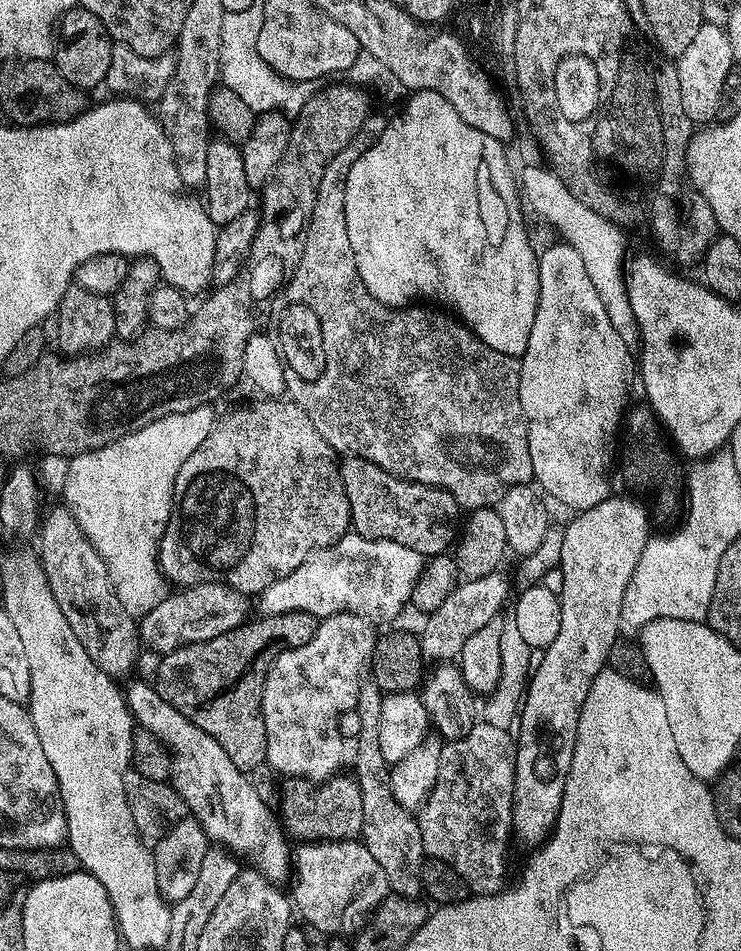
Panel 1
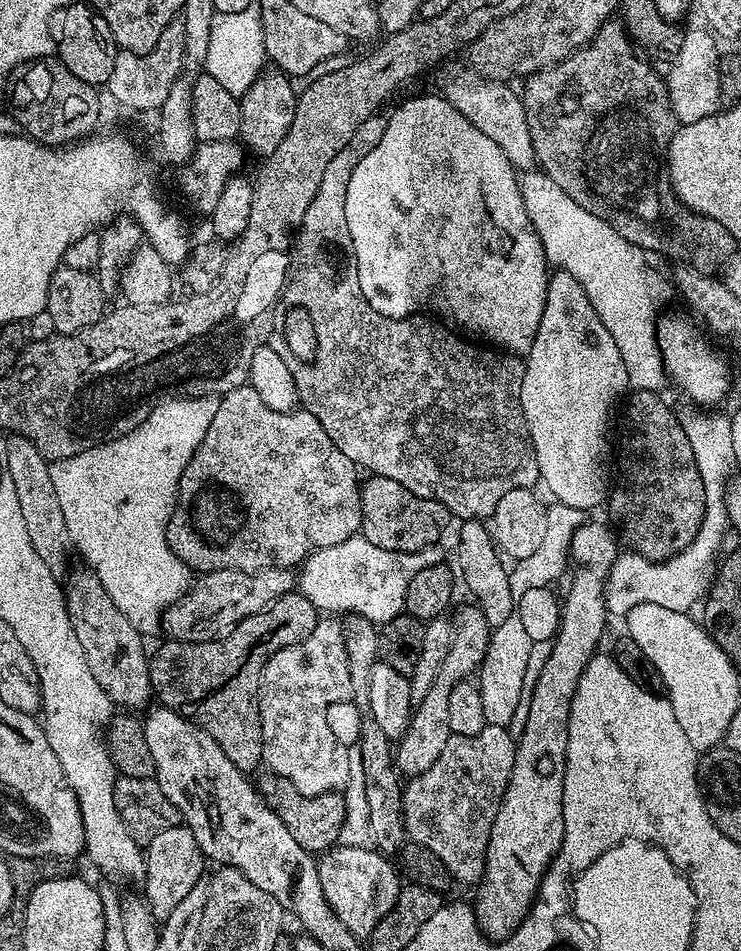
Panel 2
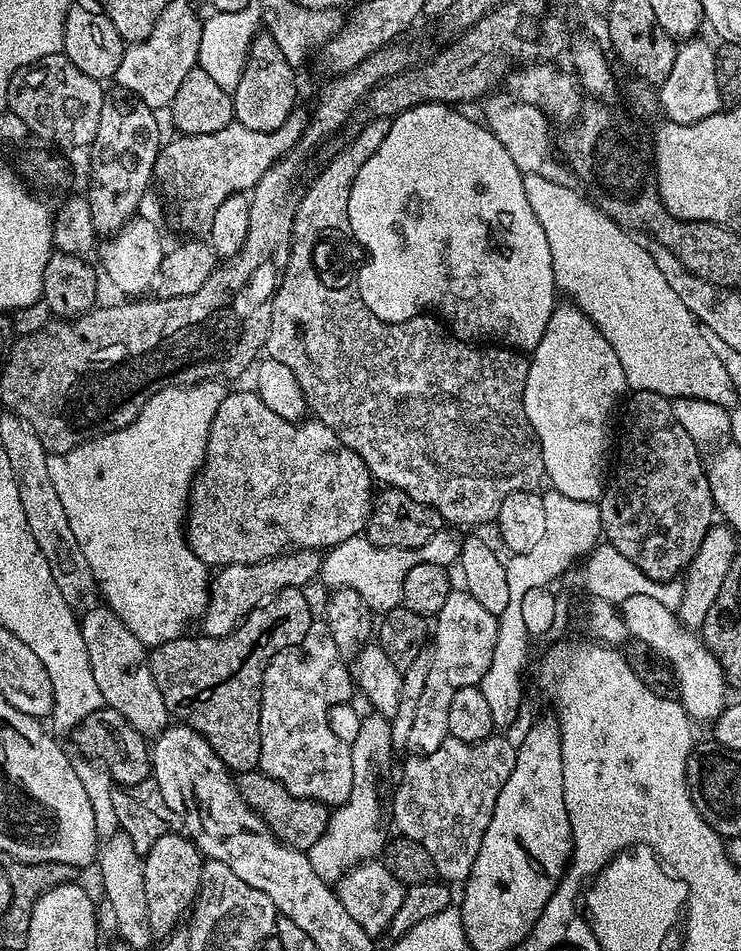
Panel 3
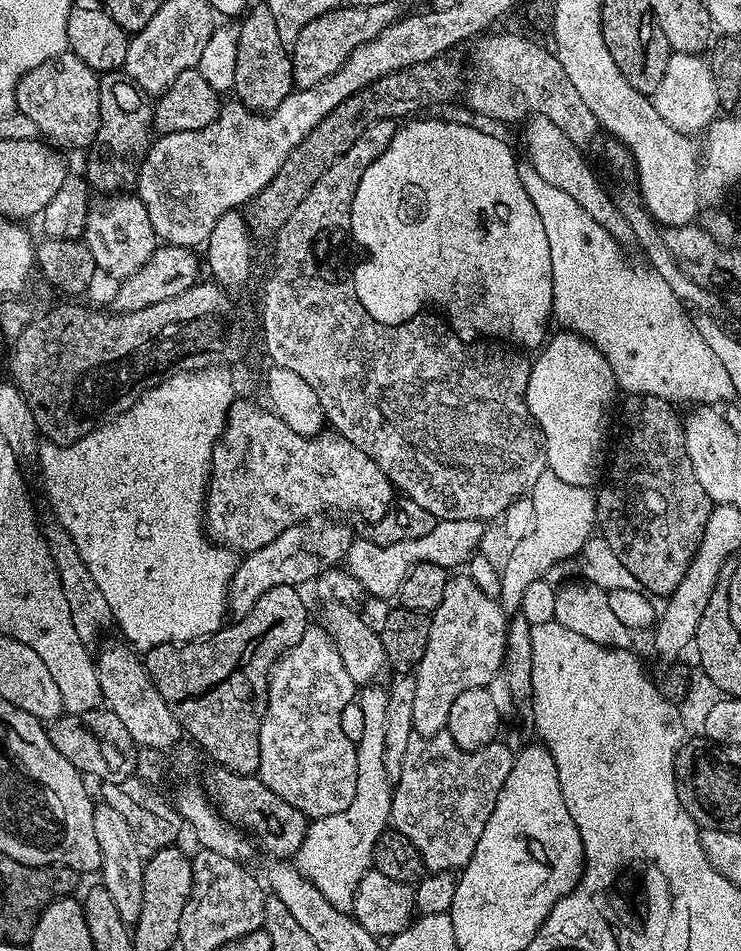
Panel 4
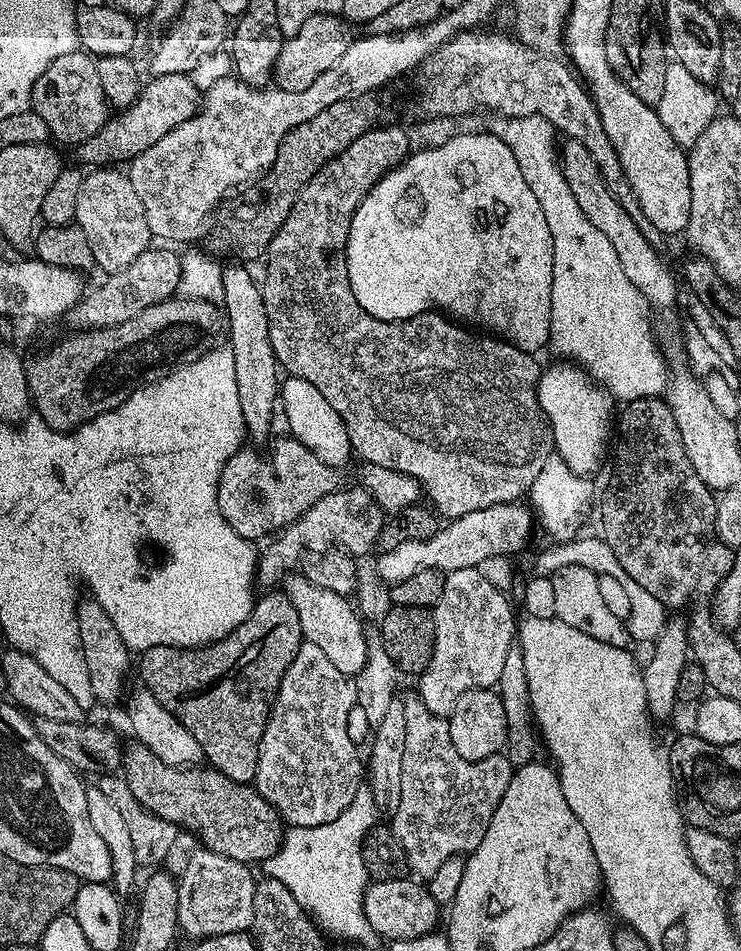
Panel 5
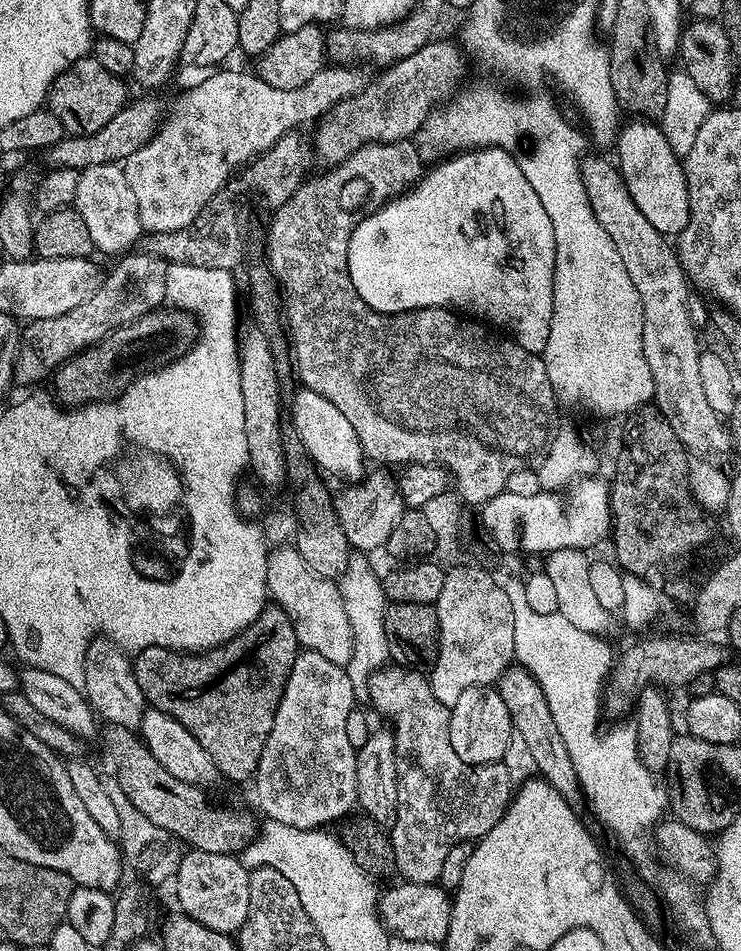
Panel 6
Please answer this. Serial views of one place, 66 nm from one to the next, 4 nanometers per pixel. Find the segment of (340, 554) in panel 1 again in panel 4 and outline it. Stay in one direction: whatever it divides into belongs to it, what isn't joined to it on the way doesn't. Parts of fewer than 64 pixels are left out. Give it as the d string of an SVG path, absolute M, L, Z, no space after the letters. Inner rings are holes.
M437 520L430 534L422 534L422 538L414 538L406 542L394 542L394 546L378 546L371 539L353 539L346 549L348 563L346 568L361 584L363 591L372 596L395 597L400 590L402 578L415 564L434 562L449 570L467 565L477 555L476 543L484 532L485 525L479 520Z

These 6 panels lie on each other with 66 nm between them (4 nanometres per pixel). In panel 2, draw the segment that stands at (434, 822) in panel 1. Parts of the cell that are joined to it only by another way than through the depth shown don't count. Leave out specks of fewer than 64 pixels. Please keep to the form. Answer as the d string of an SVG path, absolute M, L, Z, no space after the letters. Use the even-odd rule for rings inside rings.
M485 724L479 736L451 735L434 764L424 773L413 775L403 785L404 831L407 839L411 843L426 846L426 850L434 850L434 854L442 858L446 870L457 885L476 886L484 876L484 855L490 842L490 830L494 826L498 806L506 794L506 786L514 770L517 741L513 733L512 736L510 733L508 728Z

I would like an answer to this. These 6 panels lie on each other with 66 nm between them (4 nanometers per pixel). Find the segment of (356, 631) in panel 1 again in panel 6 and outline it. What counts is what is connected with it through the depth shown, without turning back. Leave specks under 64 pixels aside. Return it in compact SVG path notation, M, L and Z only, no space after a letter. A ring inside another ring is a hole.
M297 652L284 697L274 714L270 738L266 738L266 746L262 746L262 758L254 777L256 800L267 819L282 822L282 826L294 826L298 830L323 829L342 819L352 807L357 807L357 748L350 746L350 734L346 734L346 722L357 704L348 673L341 665L329 662L317 652Z

